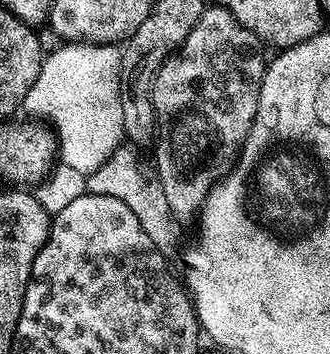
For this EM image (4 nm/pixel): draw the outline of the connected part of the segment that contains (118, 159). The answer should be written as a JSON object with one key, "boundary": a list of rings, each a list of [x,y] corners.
{"boundary":[[[125,143],[119,146],[95,171],[86,176],[86,192],[90,195],[109,196],[124,202],[135,214],[141,229],[149,236],[155,248],[169,263],[176,262],[179,257],[179,241],[175,217],[169,209],[164,186],[159,176],[143,163],[136,146]]]}

